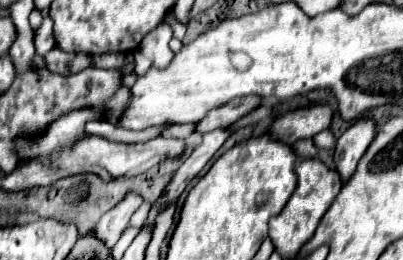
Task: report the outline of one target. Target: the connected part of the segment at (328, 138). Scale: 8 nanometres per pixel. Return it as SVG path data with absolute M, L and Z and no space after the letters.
M323 130L323 132L319 132L319 134L313 138L313 142L315 142L317 148L325 148L325 150L329 150L329 148L335 146L335 136L333 136L331 130Z

